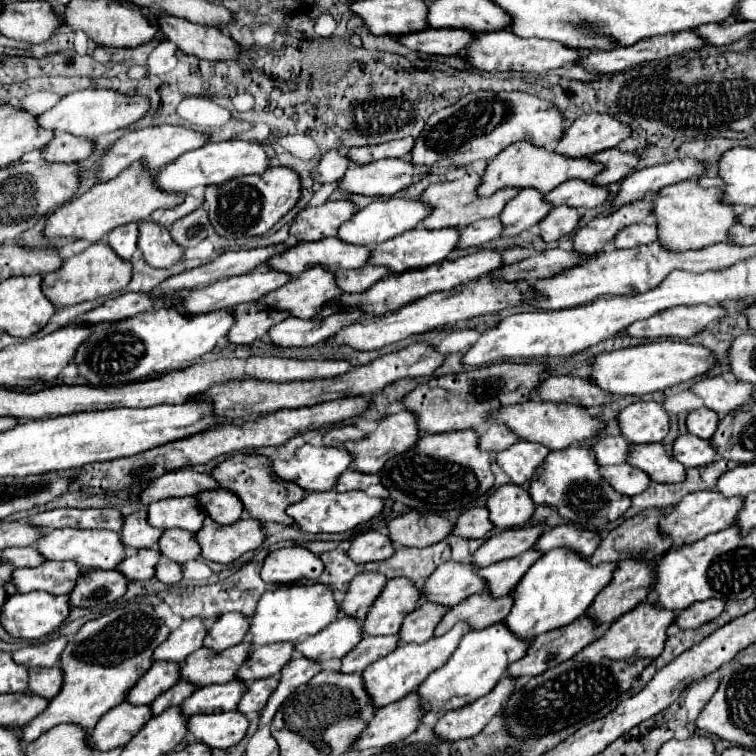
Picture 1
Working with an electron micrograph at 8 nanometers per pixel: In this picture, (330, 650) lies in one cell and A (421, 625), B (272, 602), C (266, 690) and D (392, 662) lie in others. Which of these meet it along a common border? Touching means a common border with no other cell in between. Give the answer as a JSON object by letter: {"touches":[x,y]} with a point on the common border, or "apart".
{"A":"apart","B":{"touches":[319,631]},"C":"apart","D":"apart"}

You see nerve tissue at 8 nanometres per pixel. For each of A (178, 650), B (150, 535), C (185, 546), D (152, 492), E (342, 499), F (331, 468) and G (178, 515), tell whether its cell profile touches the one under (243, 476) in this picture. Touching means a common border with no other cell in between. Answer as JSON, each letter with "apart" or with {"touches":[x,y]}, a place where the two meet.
{"A":"apart","B":"apart","C":"apart","D":{"touches":[214,479]},"E":{"touches":[292,504]},"F":{"touches":[284,480]},"G":"apart"}

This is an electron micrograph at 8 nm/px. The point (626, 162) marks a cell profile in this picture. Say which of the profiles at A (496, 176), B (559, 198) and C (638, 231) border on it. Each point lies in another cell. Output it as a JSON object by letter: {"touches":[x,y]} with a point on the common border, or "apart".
{"A":{"touches":[602,165]},"B":{"touches":[599,184]},"C":"apart"}

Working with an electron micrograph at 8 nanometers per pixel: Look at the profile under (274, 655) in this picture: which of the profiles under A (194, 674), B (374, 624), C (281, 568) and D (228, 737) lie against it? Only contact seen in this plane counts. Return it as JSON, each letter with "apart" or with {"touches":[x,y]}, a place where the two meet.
{"A":{"touches":[243,663]},"B":"apart","C":"apart","D":"apart"}

